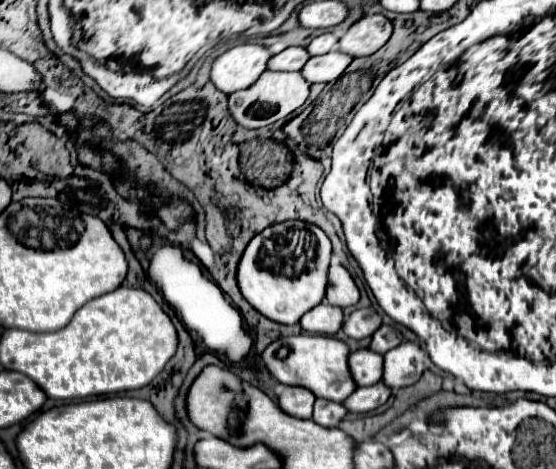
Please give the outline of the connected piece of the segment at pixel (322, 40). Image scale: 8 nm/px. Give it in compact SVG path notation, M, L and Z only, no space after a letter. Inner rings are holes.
M324 32L324 34L316 36L316 38L308 44L308 52L310 52L310 56L320 56L320 54L326 54L326 52L334 50L336 44L338 44L338 38L336 38L332 32Z

